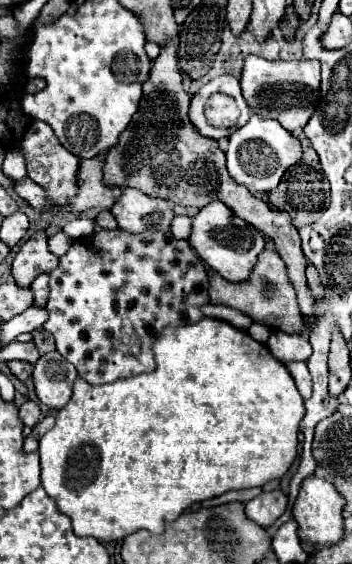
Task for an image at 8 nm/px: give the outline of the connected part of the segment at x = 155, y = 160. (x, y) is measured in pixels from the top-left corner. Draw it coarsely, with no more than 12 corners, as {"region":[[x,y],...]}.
{"region":[[176,47],[108,149],[104,181],[184,207],[220,199],[288,267],[306,321],[300,235],[232,181],[188,117]]}

